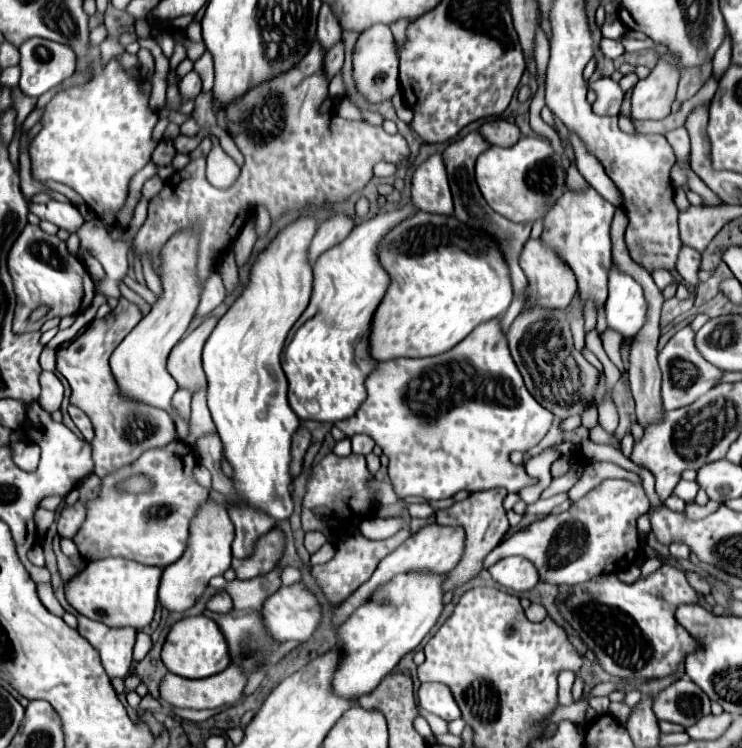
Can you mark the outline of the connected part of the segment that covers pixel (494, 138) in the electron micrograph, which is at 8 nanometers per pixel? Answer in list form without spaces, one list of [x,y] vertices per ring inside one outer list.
[[[494,119],[494,121],[486,121],[480,127],[480,135],[490,143],[490,145],[498,145],[498,147],[512,147],[522,135],[520,129],[514,123],[508,123],[504,119]]]

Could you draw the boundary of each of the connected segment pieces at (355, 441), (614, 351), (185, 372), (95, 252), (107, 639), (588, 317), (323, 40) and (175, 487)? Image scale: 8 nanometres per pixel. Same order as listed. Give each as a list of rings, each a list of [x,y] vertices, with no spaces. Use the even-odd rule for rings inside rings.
[[[354,435],[350,441],[352,441],[352,453],[368,455],[374,449],[374,441],[368,435]]]
[[[606,329],[604,333],[600,333],[600,339],[602,339],[604,351],[606,351],[608,357],[612,359],[612,363],[622,365],[622,357],[620,357],[620,343],[622,343],[622,337],[620,337],[616,331]]]
[[[214,315],[206,317],[194,331],[180,339],[172,353],[168,355],[166,369],[176,379],[178,389],[188,389],[192,395],[206,387],[206,375],[202,371],[202,347],[216,327],[218,319]]]
[[[100,219],[86,221],[78,231],[78,239],[80,239],[80,249],[90,253],[94,259],[98,259],[106,271],[106,277],[100,281],[98,291],[106,299],[110,297],[118,299],[120,297],[118,283],[128,273],[128,249],[130,247],[124,241],[112,241],[104,225],[100,223]]]
[[[78,615],[78,633],[88,639],[102,657],[102,665],[108,677],[126,677],[132,665],[132,649],[136,643],[134,627],[108,627],[100,621],[92,621],[84,615]]]
[[[586,301],[584,308],[584,329],[590,331],[596,327],[597,318],[594,303],[592,301]]]
[[[322,5],[320,9],[320,17],[318,17],[318,43],[322,45],[324,51],[328,51],[330,47],[334,47],[342,37],[342,29],[340,25],[336,25],[336,17],[332,17],[332,9],[328,9],[328,5]]]
[[[174,441],[160,449],[146,451],[134,463],[102,477],[102,487],[98,497],[86,503],[86,519],[72,539],[86,561],[98,561],[106,557],[124,557],[138,561],[142,565],[156,565],[166,567],[182,557],[186,543],[188,543],[188,527],[190,519],[194,517],[200,503],[206,499],[208,491],[200,487],[194,477],[192,469],[196,465],[194,451],[182,443]],[[144,473],[152,477],[154,489],[148,493],[132,495],[120,493],[116,485],[130,477]]]

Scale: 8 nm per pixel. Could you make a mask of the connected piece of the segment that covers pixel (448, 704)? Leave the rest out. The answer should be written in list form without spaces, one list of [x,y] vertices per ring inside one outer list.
[[[422,683],[418,691],[418,705],[442,717],[444,721],[454,721],[460,717],[460,709],[452,697],[452,691],[444,683]]]

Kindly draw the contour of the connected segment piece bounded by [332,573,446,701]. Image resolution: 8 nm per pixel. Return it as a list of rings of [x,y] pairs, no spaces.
[[[398,573],[380,585],[380,589],[344,621],[338,631],[338,643],[346,657],[332,683],[340,697],[358,701],[358,697],[370,693],[406,653],[420,645],[444,609],[444,581],[446,573]]]

